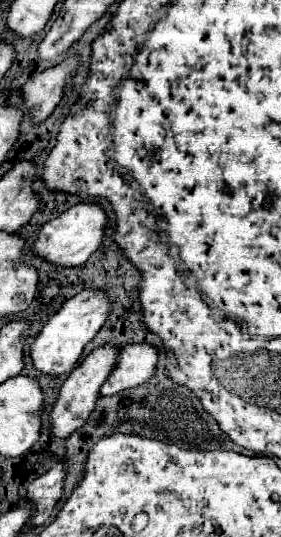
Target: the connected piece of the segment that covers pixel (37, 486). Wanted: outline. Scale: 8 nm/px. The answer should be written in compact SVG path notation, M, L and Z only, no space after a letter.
M60 460L46 474L42 474L30 484L28 498L34 500L36 510L54 506L64 496L64 480L66 480L66 460Z

